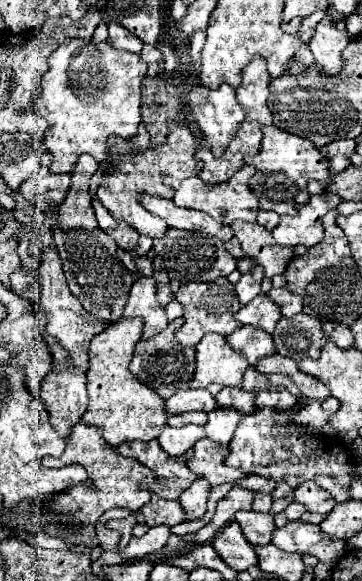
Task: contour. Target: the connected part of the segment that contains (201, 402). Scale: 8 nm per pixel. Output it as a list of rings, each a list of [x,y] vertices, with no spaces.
[[[179,390],[175,396],[171,396],[167,402],[167,414],[183,414],[191,410],[201,410],[201,412],[211,412],[215,408],[221,408],[215,400],[215,396],[209,394],[209,390]]]

